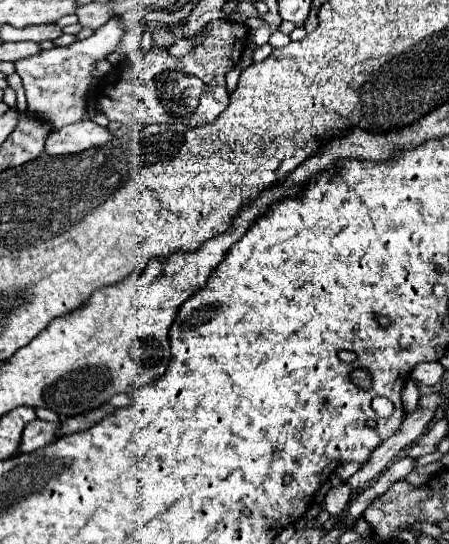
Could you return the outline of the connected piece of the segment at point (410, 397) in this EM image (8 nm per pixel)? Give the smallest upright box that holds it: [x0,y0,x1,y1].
[402,381,418,413]

